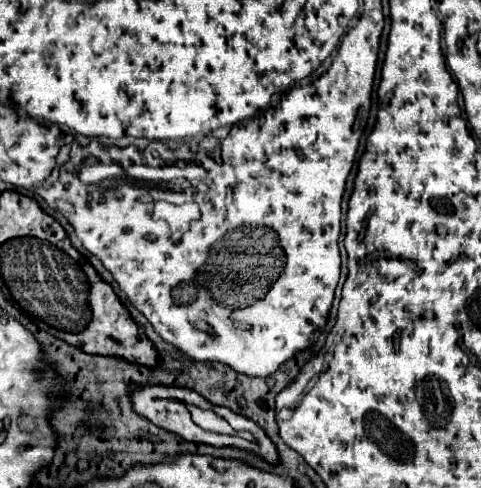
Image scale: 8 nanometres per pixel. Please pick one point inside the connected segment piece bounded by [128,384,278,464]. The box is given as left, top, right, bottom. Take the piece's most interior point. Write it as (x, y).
(166, 406)

